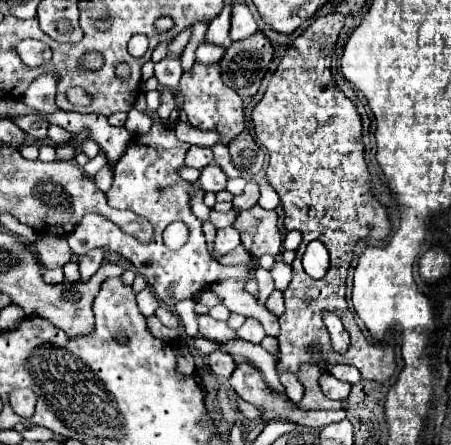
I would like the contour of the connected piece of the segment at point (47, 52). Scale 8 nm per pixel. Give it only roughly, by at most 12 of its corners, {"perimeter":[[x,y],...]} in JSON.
{"perimeter":[[23,40],[17,54],[27,66],[51,60],[51,48],[39,40]]}

